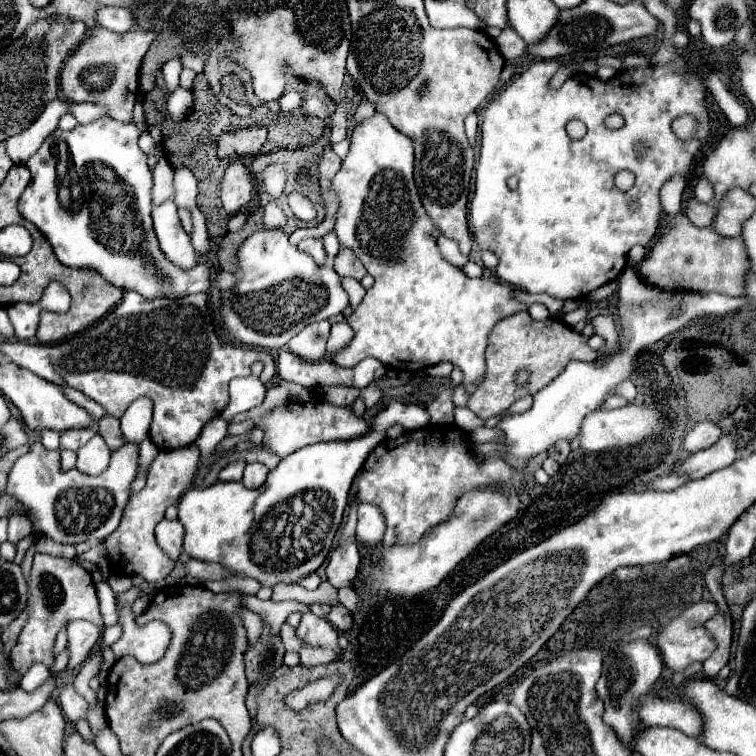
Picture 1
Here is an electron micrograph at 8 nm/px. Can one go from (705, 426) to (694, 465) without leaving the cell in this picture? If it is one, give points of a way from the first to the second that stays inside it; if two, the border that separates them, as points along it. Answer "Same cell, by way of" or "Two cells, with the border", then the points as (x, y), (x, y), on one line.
Two cells, with the border (686, 455), (714, 445), (722, 437), (724, 431)

